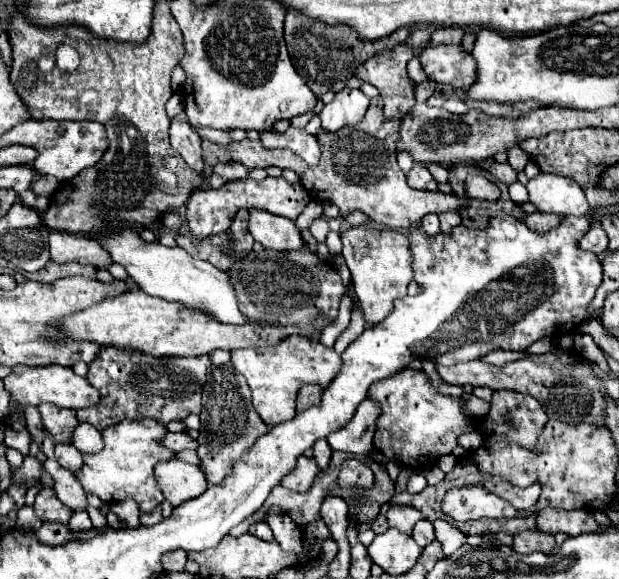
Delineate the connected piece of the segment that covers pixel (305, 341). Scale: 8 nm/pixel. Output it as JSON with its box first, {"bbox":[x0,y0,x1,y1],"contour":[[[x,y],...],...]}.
{"bbox":[231,336,341,426],"contour":[[[287,336],[277,346],[269,348],[233,350],[231,362],[247,378],[253,390],[253,406],[269,426],[287,422],[291,416],[295,416],[295,398],[299,386],[319,384],[321,388],[327,388],[341,370],[341,356],[333,348],[327,348],[321,342],[305,336]]]}

